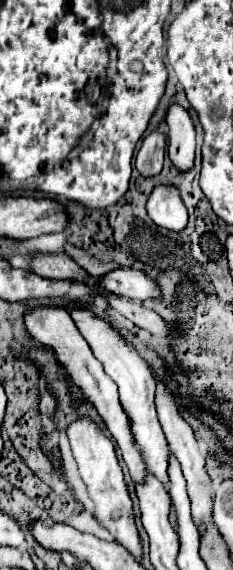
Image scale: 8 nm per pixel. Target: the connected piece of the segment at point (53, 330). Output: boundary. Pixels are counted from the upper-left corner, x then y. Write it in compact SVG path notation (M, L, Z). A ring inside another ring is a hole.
M35 306L25 314L25 326L29 330L29 334L33 336L33 340L47 344L55 350L59 362L65 366L65 370L71 374L73 382L85 392L85 396L91 400L91 404L95 406L95 410L99 412L99 416L103 418L107 430L111 432L113 440L117 442L121 454L123 454L123 462L129 468L129 474L133 478L135 484L143 484L145 482L145 464L139 456L139 450L135 446L131 428L129 428L129 418L125 416L125 412L119 406L117 400L117 386L113 384L113 380L109 380L109 376L105 376L103 366L95 360L89 344L83 340L83 336L77 332L77 326L73 324L71 316L63 310L63 308L51 308L51 306Z

